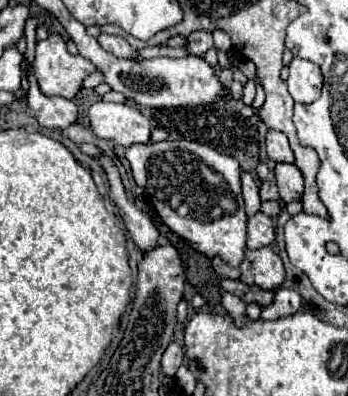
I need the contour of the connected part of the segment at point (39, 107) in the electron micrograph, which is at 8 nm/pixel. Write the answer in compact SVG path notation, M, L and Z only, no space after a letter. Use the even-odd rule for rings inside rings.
M28 64L28 82L30 82L30 88L26 94L26 102L28 102L30 114L38 120L38 124L42 128L60 128L62 130L76 120L76 116L78 116L76 104L66 98L44 96L36 84L30 64Z

